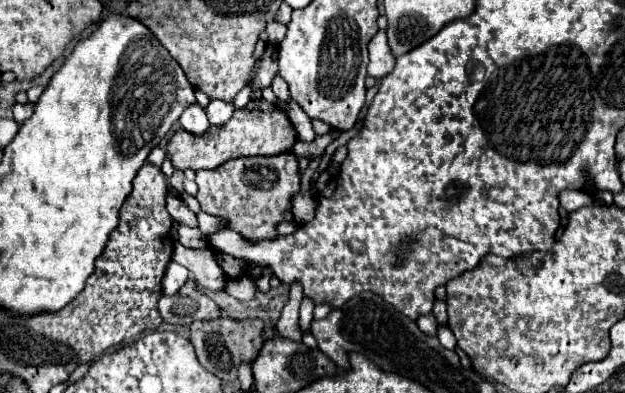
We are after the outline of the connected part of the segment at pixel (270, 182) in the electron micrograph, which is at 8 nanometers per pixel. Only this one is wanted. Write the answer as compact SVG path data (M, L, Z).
M294 154L280 156L254 156L254 158L234 158L218 166L216 170L196 172L200 210L218 216L224 228L236 230L242 238L250 242L274 240L278 238L276 226L284 220L292 222L290 198L300 190L298 160Z

